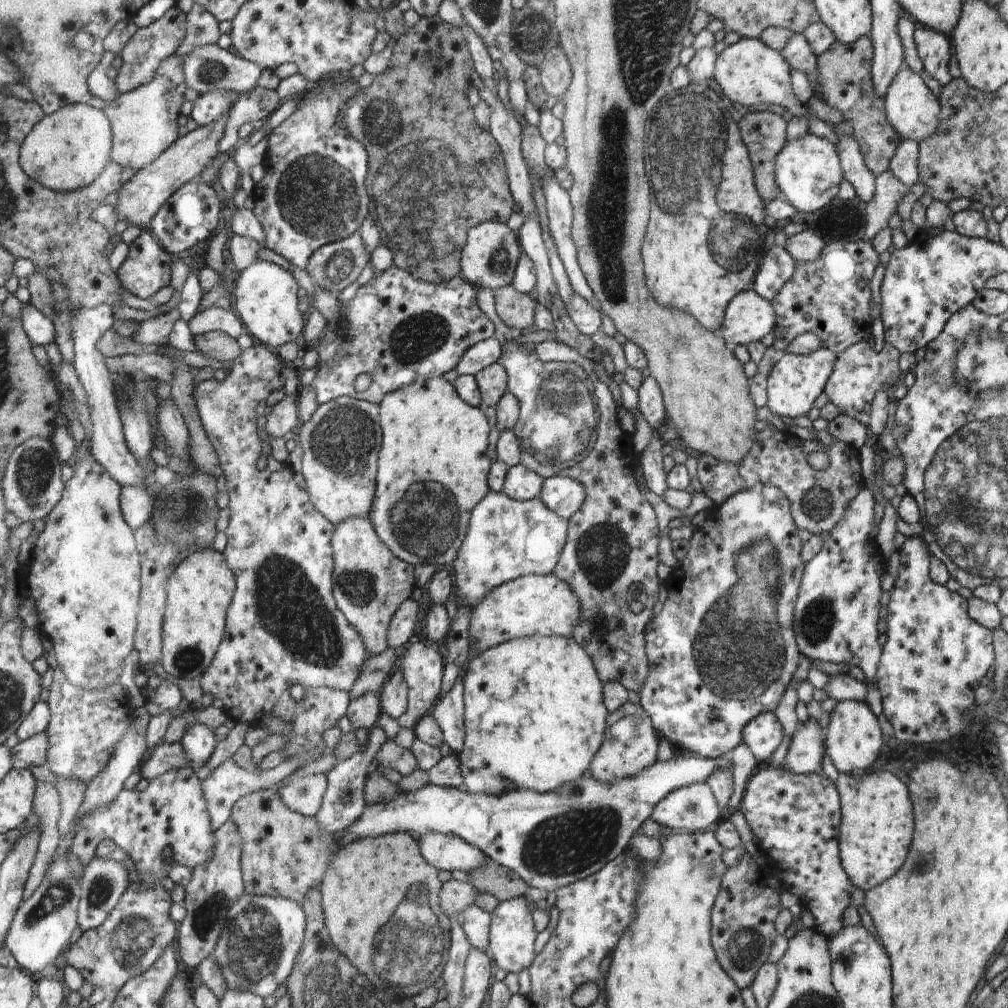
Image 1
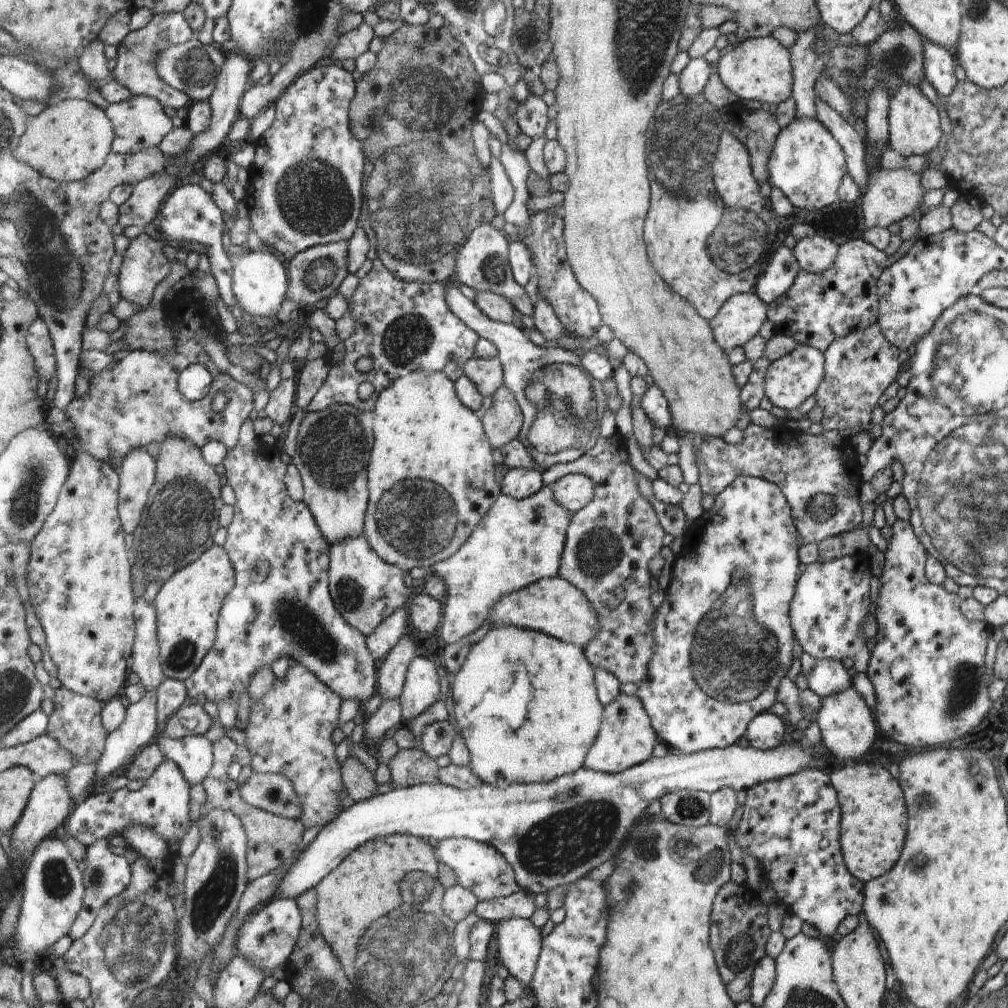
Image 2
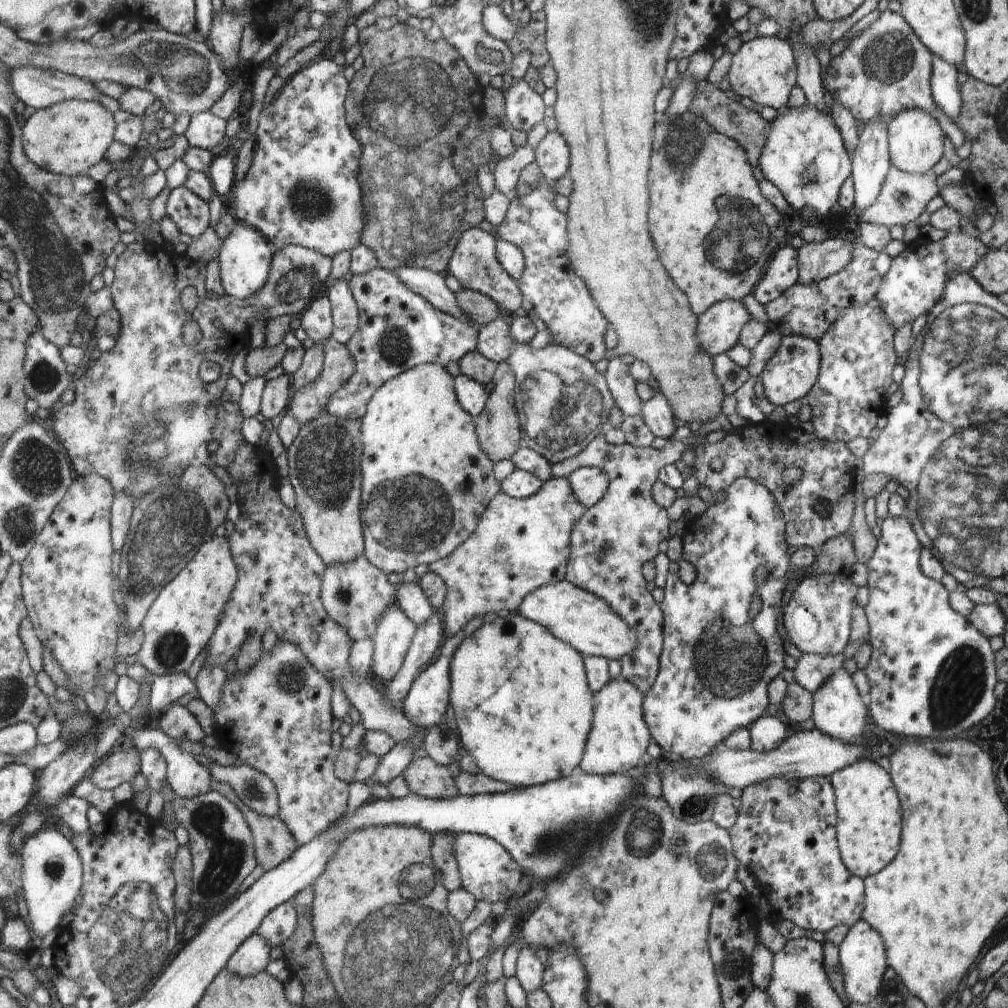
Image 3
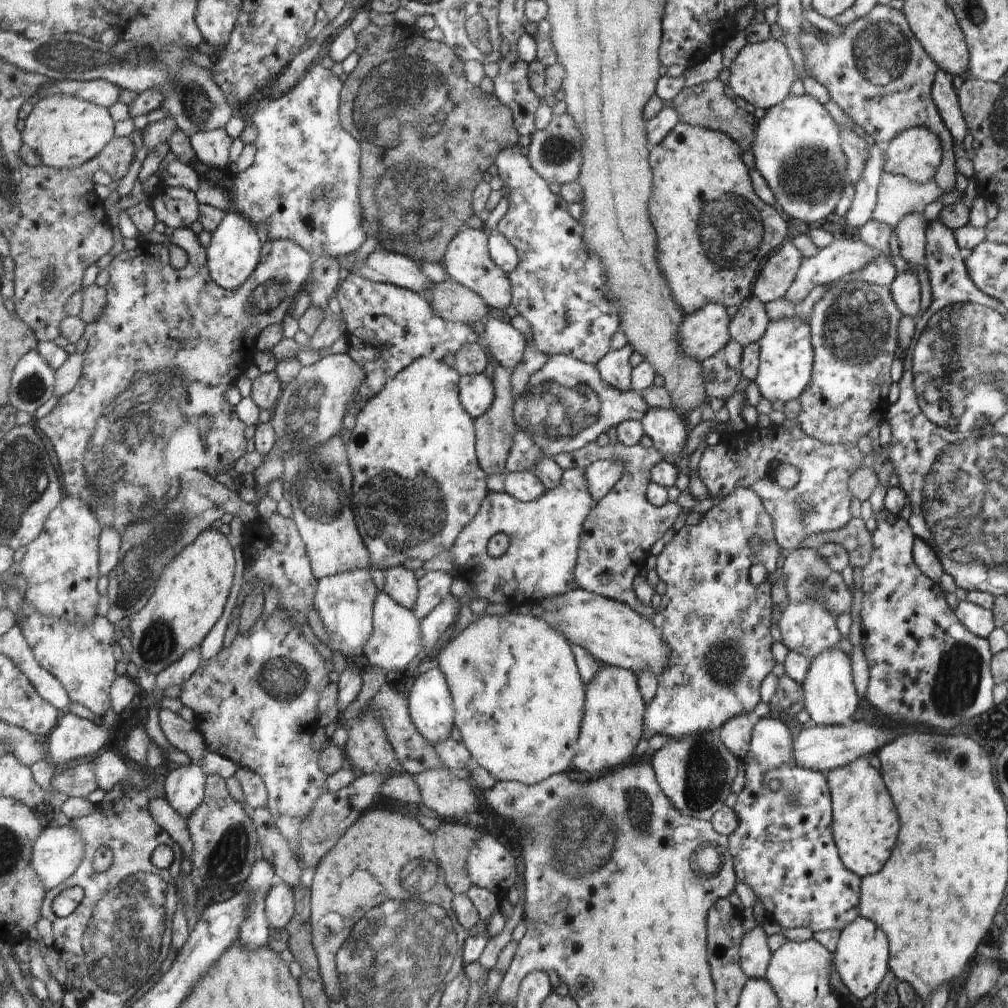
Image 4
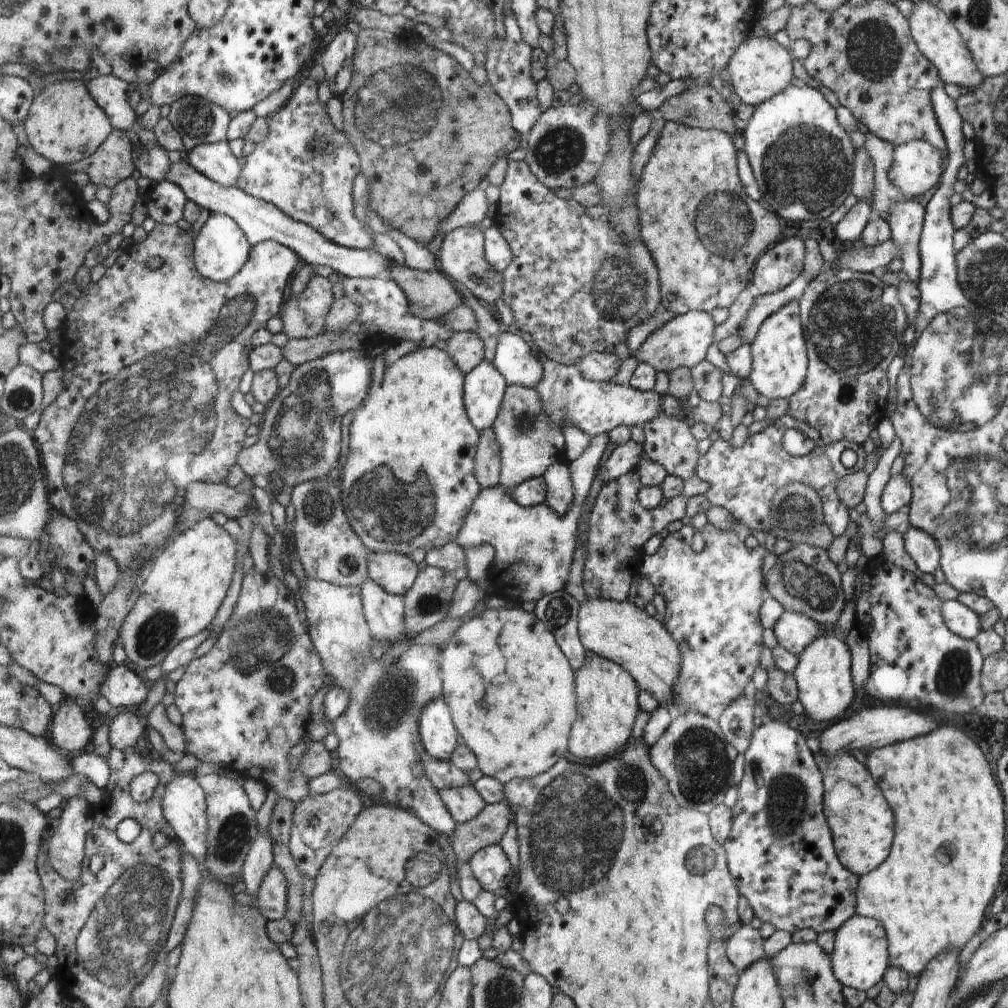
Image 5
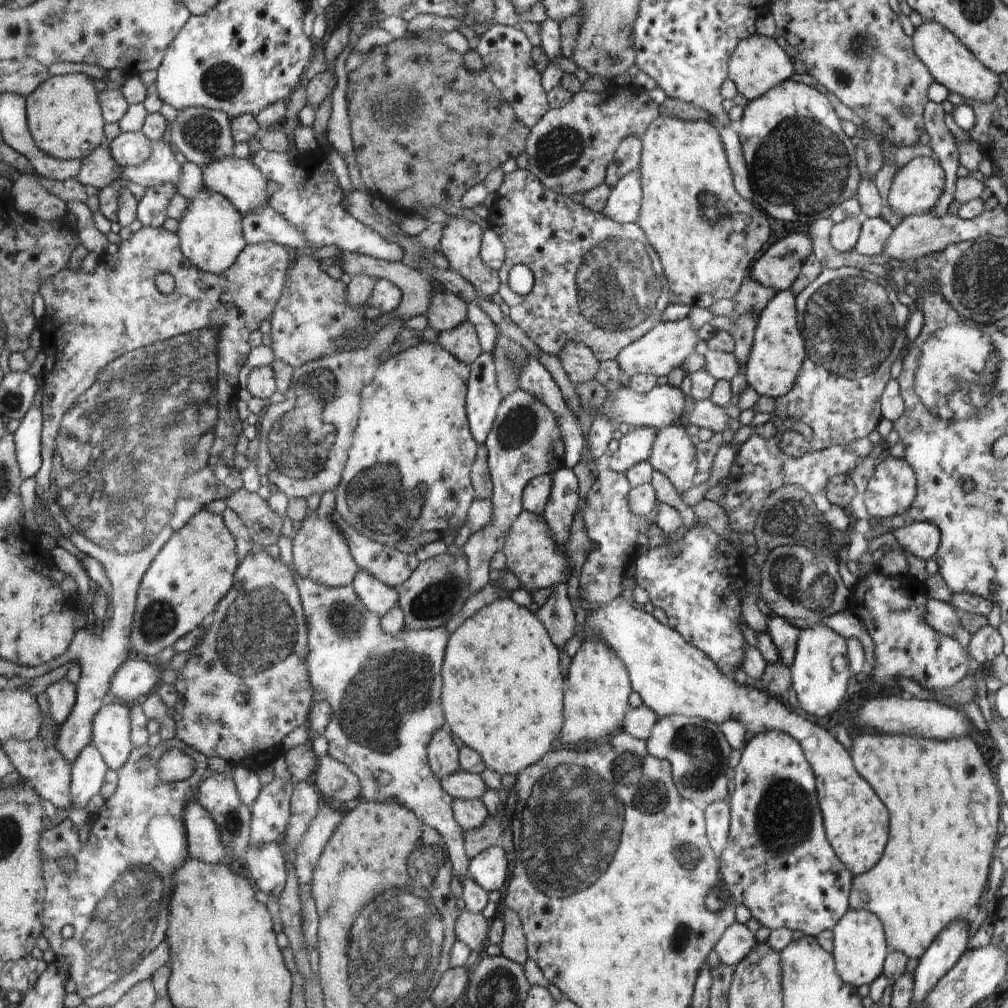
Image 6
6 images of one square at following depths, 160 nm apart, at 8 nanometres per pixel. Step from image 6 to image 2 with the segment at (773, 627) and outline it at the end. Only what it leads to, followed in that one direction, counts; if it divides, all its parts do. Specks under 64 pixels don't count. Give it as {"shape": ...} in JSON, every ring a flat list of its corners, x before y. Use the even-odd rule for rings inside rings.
{"shape":[[843,557,830,562,816,560,808,564,806,570,800,574,799,584,796,584,795,596,791,605,791,626,795,640,800,643,803,652,808,653,816,660,834,660,842,662,846,658,854,660,853,668,858,673,866,673,870,650,866,646,866,638,862,632,862,624,868,614,868,590,870,590,870,568,868,562,853,557]]}

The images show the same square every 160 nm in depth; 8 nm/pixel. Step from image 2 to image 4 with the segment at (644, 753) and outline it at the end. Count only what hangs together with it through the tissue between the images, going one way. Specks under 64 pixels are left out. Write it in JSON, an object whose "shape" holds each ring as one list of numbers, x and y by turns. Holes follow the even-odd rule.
{"shape":[[602,666,586,683,588,691,588,716,583,716,574,766,582,772,598,776,604,770,615,770,632,754,642,736,642,724,646,722,642,690,638,690,636,673,630,669]]}

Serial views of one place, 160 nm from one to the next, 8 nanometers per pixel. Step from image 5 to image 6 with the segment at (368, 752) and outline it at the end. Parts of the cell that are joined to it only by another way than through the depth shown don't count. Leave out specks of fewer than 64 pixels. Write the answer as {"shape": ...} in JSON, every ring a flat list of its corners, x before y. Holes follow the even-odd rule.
{"shape":[[298,573,295,583,299,585,308,626,306,666,314,700,329,703,333,710,323,734,328,741,328,755,344,763,358,777,361,798,376,802,392,800,412,809,425,825,434,827,443,836,443,856,451,860,453,873,458,878,468,875,470,858,466,853,465,832,455,820,454,798,443,788,427,761,427,744,445,726,441,707,442,666,450,633,442,626,419,631,402,629,391,635,383,631,381,617,364,606,351,584,328,588]]}

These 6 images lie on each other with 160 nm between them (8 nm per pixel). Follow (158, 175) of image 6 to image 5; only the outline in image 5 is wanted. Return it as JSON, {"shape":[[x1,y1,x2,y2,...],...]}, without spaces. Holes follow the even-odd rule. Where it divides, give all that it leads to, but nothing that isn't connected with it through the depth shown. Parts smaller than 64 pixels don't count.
{"shape":[[183,157,167,172,167,180,179,184,188,195,190,201,197,202,201,207,207,208,211,213,222,213,232,217,246,234,252,246,272,239,288,248,291,248,304,262,318,266,330,266,332,270,345,277,370,278,385,276,392,265,386,257,374,249,360,250,343,247,324,238,311,226,290,218,279,208,265,200,253,197,238,187,223,187,219,182,214,182,206,174,192,166,192,163]]}

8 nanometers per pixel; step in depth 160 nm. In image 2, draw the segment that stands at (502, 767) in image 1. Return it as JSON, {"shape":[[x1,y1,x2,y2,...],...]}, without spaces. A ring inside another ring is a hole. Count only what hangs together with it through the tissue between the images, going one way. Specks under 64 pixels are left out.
{"shape":[[516,626,494,628,494,630,490,630,482,640,471,646,470,652,468,652,468,656,466,656,466,660,464,660,460,672,451,677,450,697,452,698,450,708,452,720,455,721,456,731,462,736,464,744,466,744,469,751,469,768,472,774,474,774,482,784,490,784,495,787,510,783,551,783,552,780,562,777,562,774,570,775,579,771,580,766,584,764,584,758,586,758,592,744,594,744,594,740,596,740,596,736,599,734,602,723,602,712,604,710,602,702,599,701,598,688,595,684,594,666,587,660,587,656,581,647,557,640,555,637,549,636,546,633,534,632,534,630,522,630,516,628],[530,660,532,660,534,664,538,664,538,690,536,690,536,692,482,692,482,690,476,690,474,684,470,684,470,682,502,682,502,686,504,686,504,690,506,690,506,686,512,686,514,674,516,674,516,670,520,668,520,664,526,662,526,664,530,666]]}

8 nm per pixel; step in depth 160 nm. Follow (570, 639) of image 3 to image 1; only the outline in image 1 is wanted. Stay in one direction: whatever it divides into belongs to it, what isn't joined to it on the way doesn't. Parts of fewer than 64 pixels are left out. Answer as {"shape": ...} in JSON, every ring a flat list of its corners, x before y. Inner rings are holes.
{"shape":[[553,572,550,575,524,575,501,584,474,607,469,622,469,639,478,654,507,640,530,635,572,637,579,623,581,604,569,584]]}

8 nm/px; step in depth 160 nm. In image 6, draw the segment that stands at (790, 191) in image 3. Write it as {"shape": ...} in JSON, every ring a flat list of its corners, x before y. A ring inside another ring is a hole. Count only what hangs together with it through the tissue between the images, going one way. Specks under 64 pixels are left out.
{"shape":[[787,80,780,83,776,87,772,87,766,94,759,96,758,99,751,100,743,110,741,120,736,124,739,134,741,149,746,161,748,176,752,190,754,190,754,204,758,204,758,208,763,210,770,218,778,218,786,222,810,222,819,218,830,217,835,208,846,202,851,197,856,197,856,188,859,188,861,174,855,160,854,146,850,142,850,138,842,132,840,126,840,118,834,114,834,108,830,106,830,102,826,100,825,94,820,94,816,88,810,88,805,83]]}

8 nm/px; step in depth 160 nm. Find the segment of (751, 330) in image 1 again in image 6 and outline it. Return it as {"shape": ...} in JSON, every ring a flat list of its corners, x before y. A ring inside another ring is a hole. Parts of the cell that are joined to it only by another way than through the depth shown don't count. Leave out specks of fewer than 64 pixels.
{"shape":[[688,318,679,321,660,322,654,330,647,332,642,339,635,340,624,347,615,359,621,372,626,374,628,378,639,374,654,375,655,377,666,376,670,370,682,365,684,358,694,350,696,342,698,342,698,336,690,328]]}

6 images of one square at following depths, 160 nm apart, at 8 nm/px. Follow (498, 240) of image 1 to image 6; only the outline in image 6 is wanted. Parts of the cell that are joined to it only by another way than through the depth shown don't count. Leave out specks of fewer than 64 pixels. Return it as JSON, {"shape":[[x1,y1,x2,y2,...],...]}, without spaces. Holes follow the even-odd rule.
{"shape":[[459,214,449,218,445,224,446,228,443,229,438,246,439,252,448,259,449,265,455,273,460,273,468,282,471,282,480,294,491,297,500,288,499,271,484,264,481,258,480,244,483,244,483,242,480,242,480,238,483,238,482,228,478,226,478,223,470,222,470,219,460,218]]}

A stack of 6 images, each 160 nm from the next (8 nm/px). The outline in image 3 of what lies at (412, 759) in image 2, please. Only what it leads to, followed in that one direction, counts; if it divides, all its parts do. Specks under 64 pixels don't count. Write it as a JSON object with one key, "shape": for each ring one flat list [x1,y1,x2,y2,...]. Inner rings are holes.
{"shape":[[427,754,414,758,403,772,412,793,432,799,447,799,459,794,455,779,447,767,432,760]]}

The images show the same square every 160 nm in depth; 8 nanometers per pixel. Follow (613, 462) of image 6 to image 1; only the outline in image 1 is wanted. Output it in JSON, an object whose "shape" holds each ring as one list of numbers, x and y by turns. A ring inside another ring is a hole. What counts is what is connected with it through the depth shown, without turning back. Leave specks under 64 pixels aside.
{"shape":[[554,475,546,478,542,494,538,498,548,508,568,520,586,502,586,489,580,481,572,477]]}

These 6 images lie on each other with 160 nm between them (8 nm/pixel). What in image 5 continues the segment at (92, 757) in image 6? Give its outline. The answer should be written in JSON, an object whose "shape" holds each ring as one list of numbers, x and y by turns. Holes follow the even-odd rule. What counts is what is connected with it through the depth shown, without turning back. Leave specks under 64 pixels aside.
{"shape":[[74,797,63,810,60,825,50,836,47,851,53,867,60,874,76,879,82,876,93,808,87,798]]}

